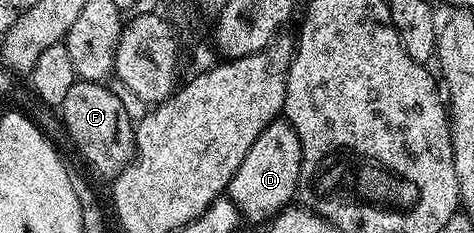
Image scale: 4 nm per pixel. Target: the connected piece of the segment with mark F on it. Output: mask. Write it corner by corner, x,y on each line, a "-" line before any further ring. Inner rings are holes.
76,81
65,96
61,112
66,134
75,132
74,138
79,140
91,159
95,160
96,167
115,175
127,168
127,164
135,156
135,123
125,111
125,106
111,92
110,86

